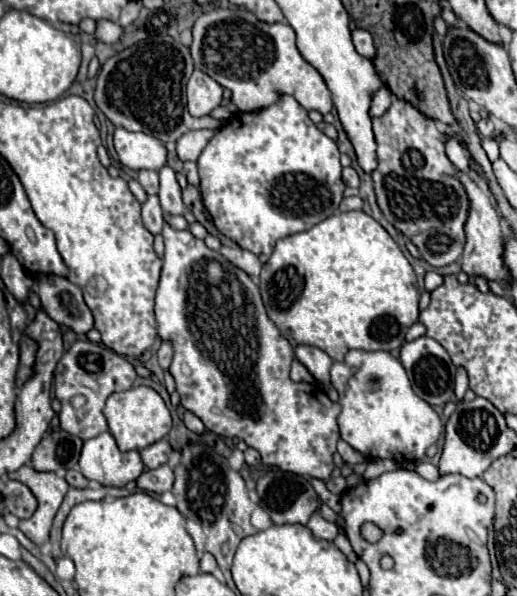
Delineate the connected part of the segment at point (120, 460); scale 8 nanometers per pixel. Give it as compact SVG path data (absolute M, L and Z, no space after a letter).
M106 431L84 441L80 453L80 473L106 487L124 487L144 471L138 451L120 453L114 437Z

